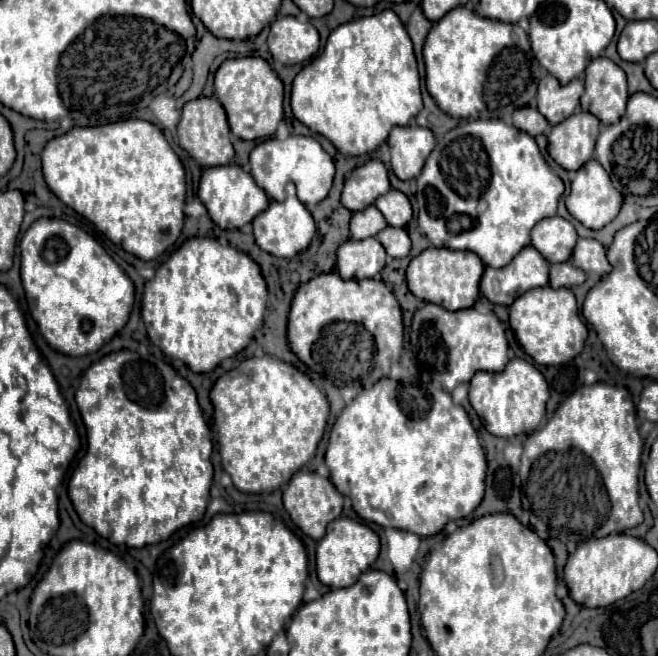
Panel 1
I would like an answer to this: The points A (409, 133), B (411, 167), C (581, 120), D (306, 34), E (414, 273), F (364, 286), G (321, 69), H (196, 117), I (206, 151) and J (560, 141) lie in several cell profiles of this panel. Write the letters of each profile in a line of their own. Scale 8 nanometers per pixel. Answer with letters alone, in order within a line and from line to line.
A B
C J
D
E
F
G
H I

